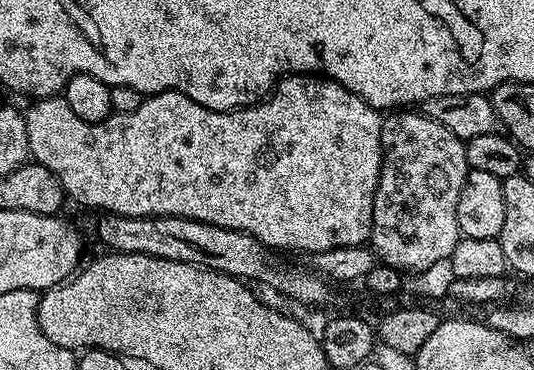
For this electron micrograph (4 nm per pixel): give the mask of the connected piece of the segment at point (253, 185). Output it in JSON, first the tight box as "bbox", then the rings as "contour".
{"bbox":[24,74,383,254],"contour":[[[291,74],[282,77],[274,85],[269,96],[249,108],[236,108],[233,112],[217,112],[208,110],[192,98],[179,92],[156,92],[147,95],[140,106],[131,112],[114,112],[107,120],[93,124],[84,122],[84,118],[76,118],[76,113],[61,96],[47,96],[33,101],[24,115],[28,126],[28,146],[30,155],[37,163],[42,164],[56,178],[60,178],[60,186],[66,191],[71,201],[83,204],[86,208],[98,208],[102,212],[115,212],[121,216],[179,216],[192,218],[200,222],[208,222],[212,226],[224,226],[228,230],[247,232],[256,237],[261,244],[271,250],[287,248],[290,252],[306,252],[313,254],[324,250],[336,250],[336,246],[356,246],[366,244],[372,230],[372,210],[376,198],[376,186],[380,178],[382,165],[382,121],[383,113],[368,102],[364,102],[356,94],[352,94],[336,81],[323,78],[318,74]]]}

